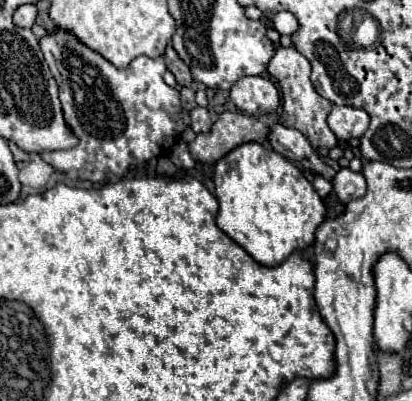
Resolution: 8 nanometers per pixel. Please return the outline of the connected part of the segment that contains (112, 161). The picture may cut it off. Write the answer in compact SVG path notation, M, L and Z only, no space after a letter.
M72 31L46 33L48 49L42 49L60 89L64 121L78 137L78 145L66 151L42 151L40 157L54 169L78 171L80 179L104 183L106 177L122 177L128 167L162 155L188 127L180 105L180 93L162 79L164 57L136 57L126 69L116 69L100 53L80 43Z

